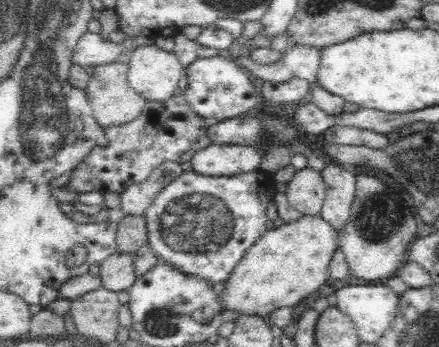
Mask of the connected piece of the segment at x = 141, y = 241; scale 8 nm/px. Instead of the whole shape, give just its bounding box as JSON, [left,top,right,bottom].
[117,215,148,254]

